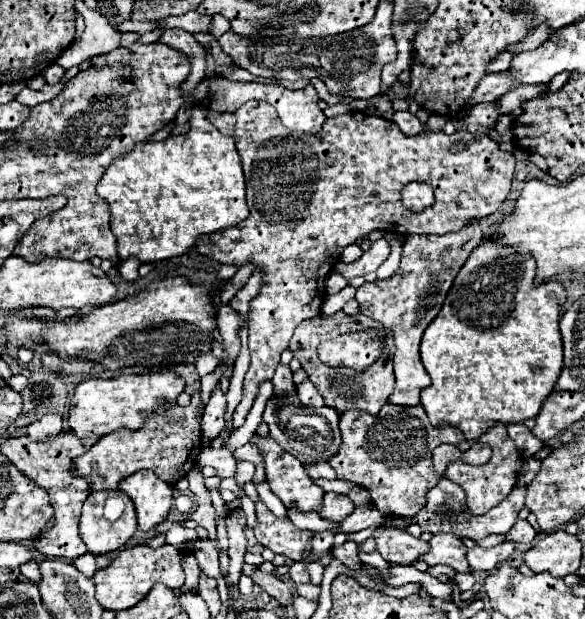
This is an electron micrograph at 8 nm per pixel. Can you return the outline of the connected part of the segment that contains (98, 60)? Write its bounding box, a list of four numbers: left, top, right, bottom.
[91,47,131,66]

